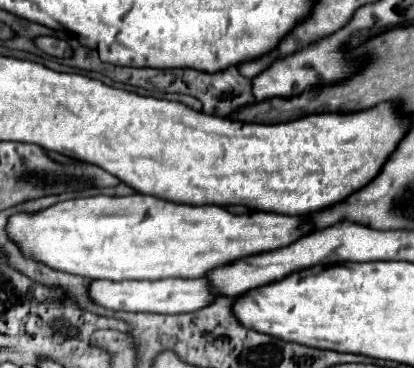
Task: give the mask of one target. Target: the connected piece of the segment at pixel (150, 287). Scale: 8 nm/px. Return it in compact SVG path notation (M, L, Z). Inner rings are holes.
M98 279L90 285L90 297L112 311L146 311L146 313L188 313L204 309L216 301L208 279L160 279L160 281L108 281Z

